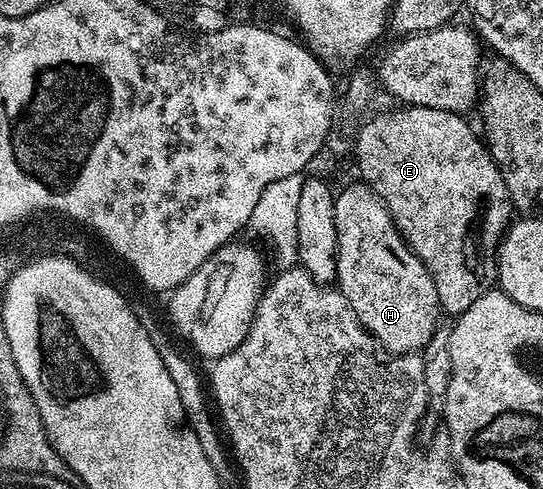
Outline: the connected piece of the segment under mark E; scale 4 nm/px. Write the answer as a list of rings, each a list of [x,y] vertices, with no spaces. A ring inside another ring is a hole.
[[[412,104],[398,108],[400,109],[386,109],[383,113],[376,114],[375,117],[370,115],[363,120],[358,138],[355,141],[352,157],[353,160],[358,160],[358,173],[362,176],[359,178],[369,185],[373,193],[382,200],[384,207],[388,207],[388,211],[398,228],[398,233],[410,244],[410,250],[422,260],[428,275],[432,275],[432,283],[436,283],[436,295],[441,312],[459,315],[468,311],[468,307],[472,307],[472,303],[476,303],[476,299],[480,299],[480,295],[484,295],[490,289],[495,288],[498,280],[498,255],[502,238],[512,221],[512,216],[510,217],[512,206],[508,187],[504,183],[504,175],[499,171],[494,158],[490,156],[489,148],[480,140],[479,134],[477,137],[470,130],[470,125],[465,121],[466,117],[463,114],[448,110],[433,110],[432,107]]]

